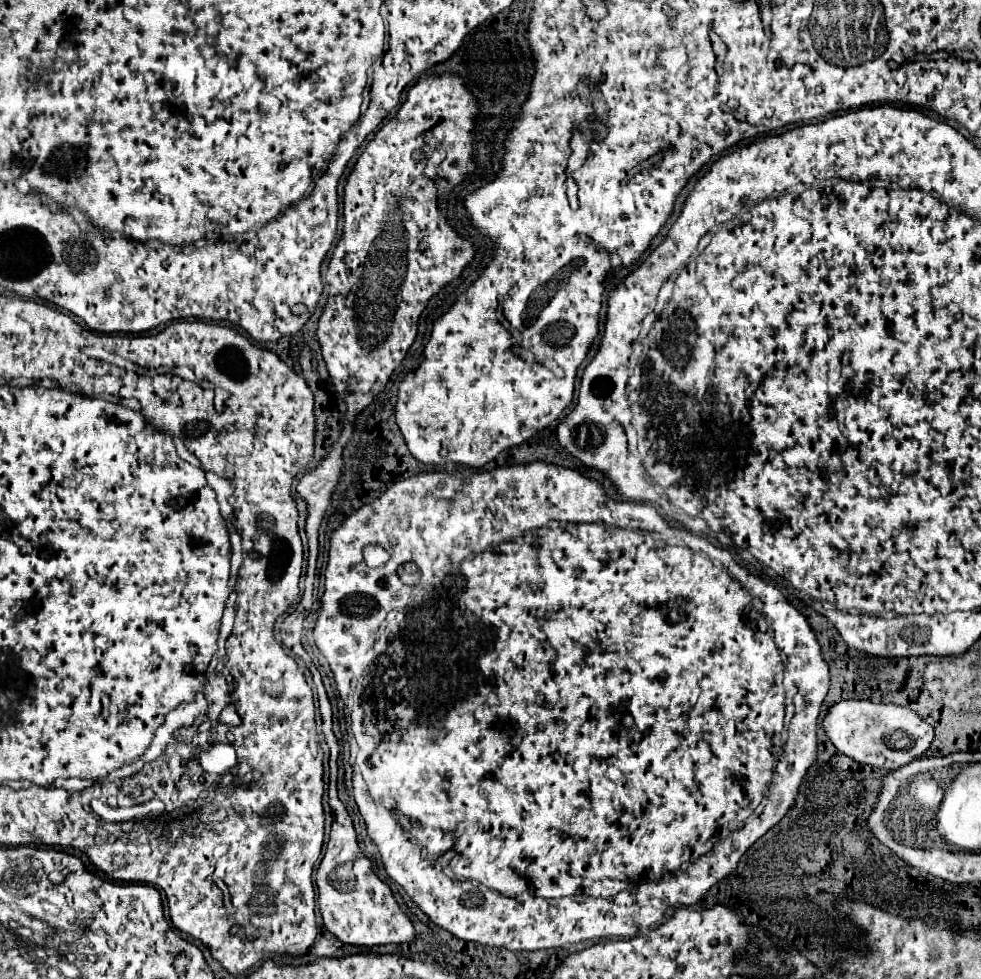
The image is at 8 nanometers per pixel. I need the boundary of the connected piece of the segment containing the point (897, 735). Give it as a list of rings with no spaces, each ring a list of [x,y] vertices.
[[[844,700],[834,704],[824,722],[828,740],[858,764],[868,764],[884,770],[896,770],[914,758],[920,758],[930,748],[934,730],[928,722],[916,716],[910,708],[896,704],[874,704],[870,700]]]

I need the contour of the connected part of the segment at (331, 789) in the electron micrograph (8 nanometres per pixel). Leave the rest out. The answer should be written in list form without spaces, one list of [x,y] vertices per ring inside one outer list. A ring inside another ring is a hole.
[[[311,672],[316,690],[318,690],[318,702],[320,702],[320,714],[322,714],[322,730],[324,738],[330,746],[330,786],[328,786],[328,798],[330,808],[334,812],[334,824],[330,832],[330,840],[326,846],[326,854],[316,870],[316,886],[318,886],[318,908],[324,920],[324,926],[328,932],[332,932],[340,942],[354,944],[354,946],[380,946],[380,944],[402,944],[412,942],[416,936],[414,924],[406,916],[406,912],[398,906],[398,902],[392,896],[392,890],[388,884],[384,884],[372,870],[372,862],[362,854],[356,832],[350,820],[350,814],[346,812],[344,804],[338,798],[336,790],[336,760],[338,760],[338,740],[332,732],[332,708],[330,700],[326,696],[322,676],[319,672]]]

